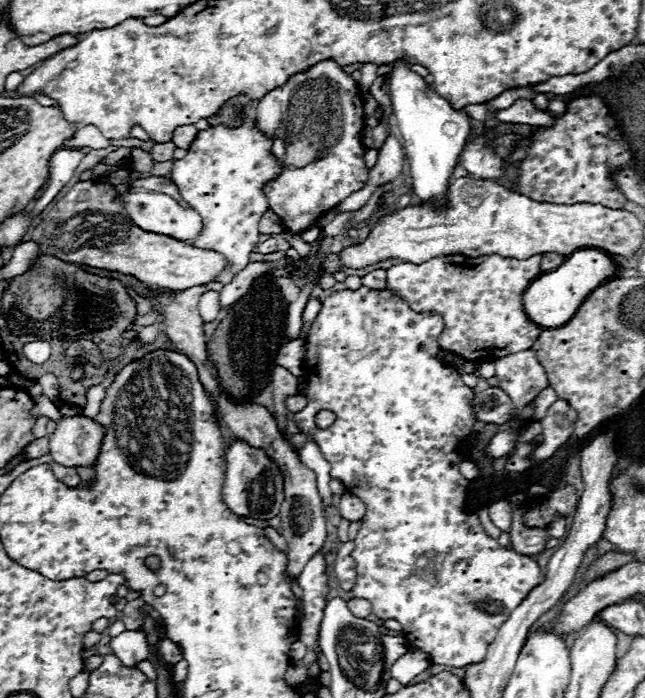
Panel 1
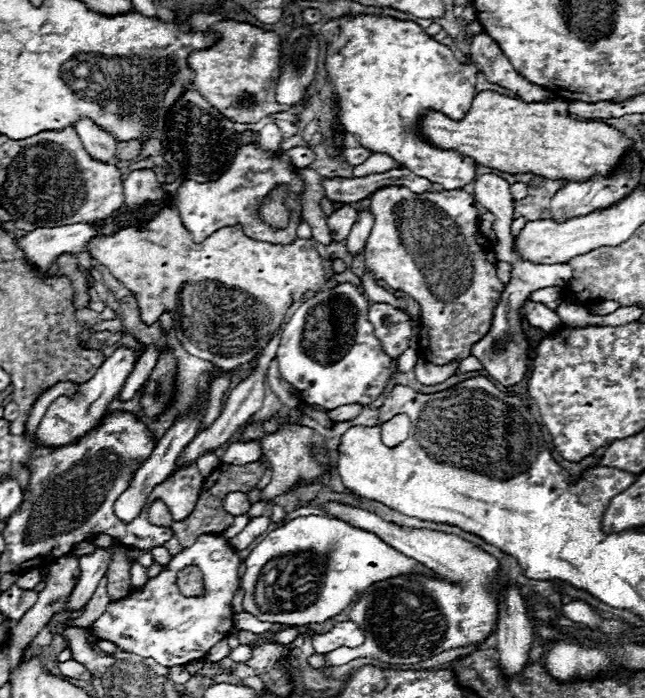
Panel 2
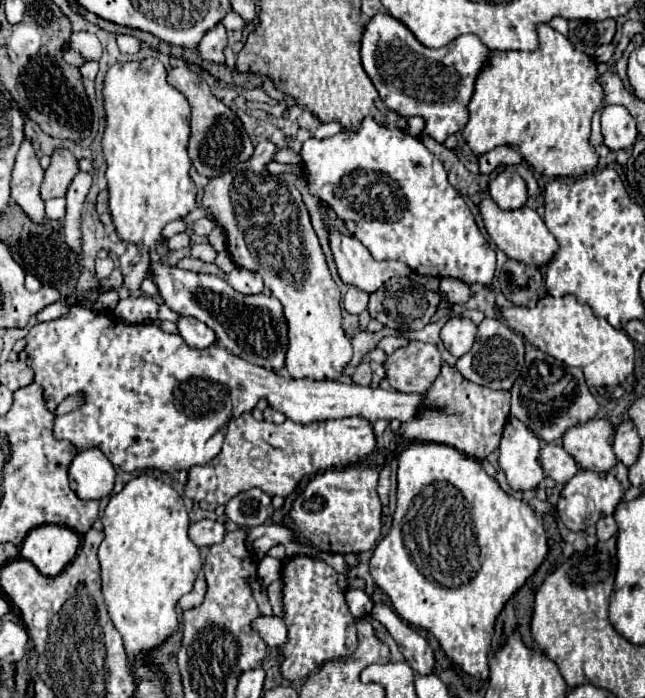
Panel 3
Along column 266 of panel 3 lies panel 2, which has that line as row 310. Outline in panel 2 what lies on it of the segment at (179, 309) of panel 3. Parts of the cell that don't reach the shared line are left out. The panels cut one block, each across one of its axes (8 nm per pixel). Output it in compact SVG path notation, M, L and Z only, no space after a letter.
M338 284L304 300L282 330L276 360L282 378L300 392L302 400L324 410L344 404L372 404L384 394L394 374L392 358L388 358L368 322L368 300L352 284Z

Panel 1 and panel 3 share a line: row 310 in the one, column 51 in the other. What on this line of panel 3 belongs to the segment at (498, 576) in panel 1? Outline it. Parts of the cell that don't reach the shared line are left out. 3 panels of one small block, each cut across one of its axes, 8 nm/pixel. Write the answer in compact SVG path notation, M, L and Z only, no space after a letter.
M70 306L68 314L62 316L62 318L56 318L56 320L50 320L50 322L38 322L36 326L30 328L30 332L26 334L26 348L24 352L28 354L28 360L26 364L34 370L34 380L36 384L42 386L44 390L44 404L46 404L46 410L50 412L56 412L56 406L70 394L74 392L84 392L86 396L86 402L82 408L66 414L66 416L56 416L54 420L54 438L56 440L68 440L76 446L78 452L84 452L88 448L100 448L106 458L122 468L124 472L142 472L146 468L156 468L156 470L162 470L162 472L168 472L168 474L174 474L174 472L180 472L180 470L190 470L192 466L206 466L210 464L210 460L214 456L218 456L222 444L224 444L224 434L226 434L226 426L228 426L228 420L232 418L238 418L242 416L244 412L250 412L258 400L266 400L270 408L282 412L286 418L294 420L294 422L300 422L300 424L310 424L310 422L322 422L322 420L336 420L336 418L346 418L346 416L360 416L360 418L366 418L370 422L376 422L380 418L386 418L386 420L394 420L398 418L400 422L408 422L412 418L416 418L420 414L420 404L422 404L422 394L404 394L404 392L396 392L396 390L382 390L382 388L372 388L372 386L358 386L358 384L352 384L352 382L316 382L316 380L292 380L292 378L286 378L286 376L280 376L272 370L266 370L264 366L258 366L258 364L252 364L252 362L246 362L242 360L240 356L234 356L232 352L228 352L226 348L220 348L216 344L208 346L208 348L202 348L202 350L196 350L196 348L190 348L184 344L184 340L178 336L178 334L168 334L164 330L160 330L160 326L156 322L152 324L126 324L122 320L116 320L112 314L100 314L100 312L94 312L90 308L84 308L84 306Z

